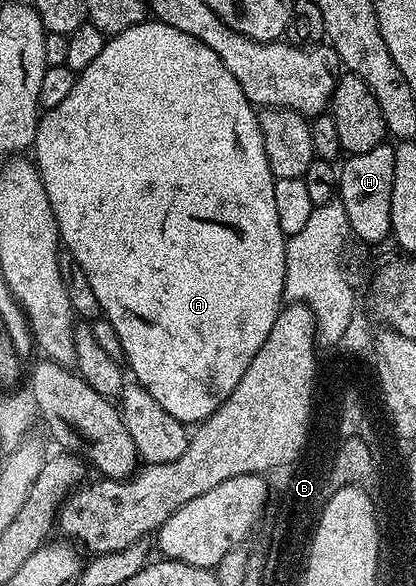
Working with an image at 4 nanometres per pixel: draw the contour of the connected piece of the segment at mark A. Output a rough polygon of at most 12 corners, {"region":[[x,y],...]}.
{"region":[[147,18],[40,115],[132,377],[208,420],[285,300],[256,105]]}

